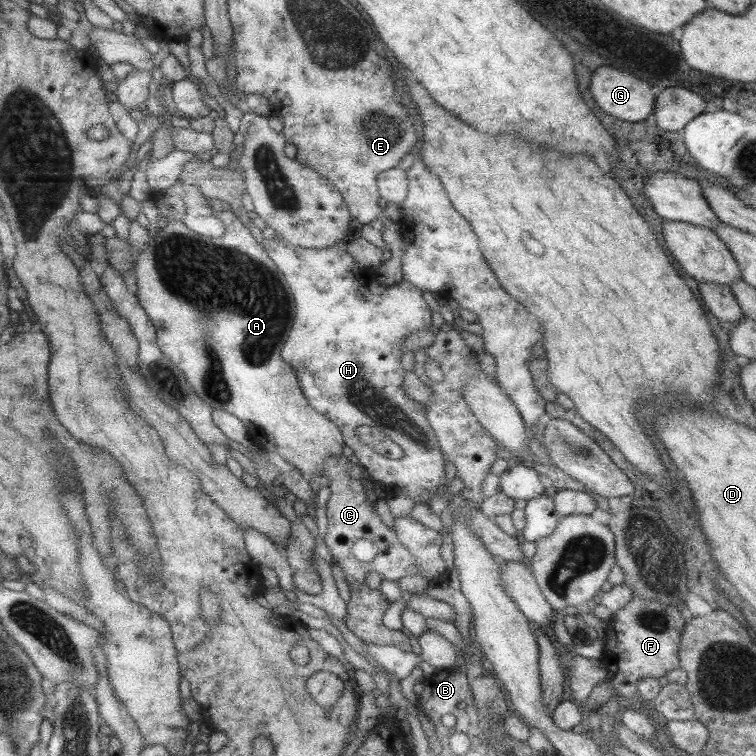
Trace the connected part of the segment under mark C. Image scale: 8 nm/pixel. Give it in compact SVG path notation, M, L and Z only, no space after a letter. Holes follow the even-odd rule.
M330 456L326 458L324 465L324 474L329 478L329 495L325 501L323 511L326 513L327 532L322 542L326 545L332 560L337 563L345 576L345 582L349 590L357 590L365 582L366 572L373 571L379 574L383 580L396 582L399 578L405 576L418 576L420 570L416 567L416 560L412 554L403 546L395 536L393 529L386 527L375 513L375 507L372 508L365 501L365 489L361 487L361 481L351 479L347 476L346 470L351 466L347 457ZM357 540L370 540L376 548L375 556L369 562L357 560L352 555L353 544Z

